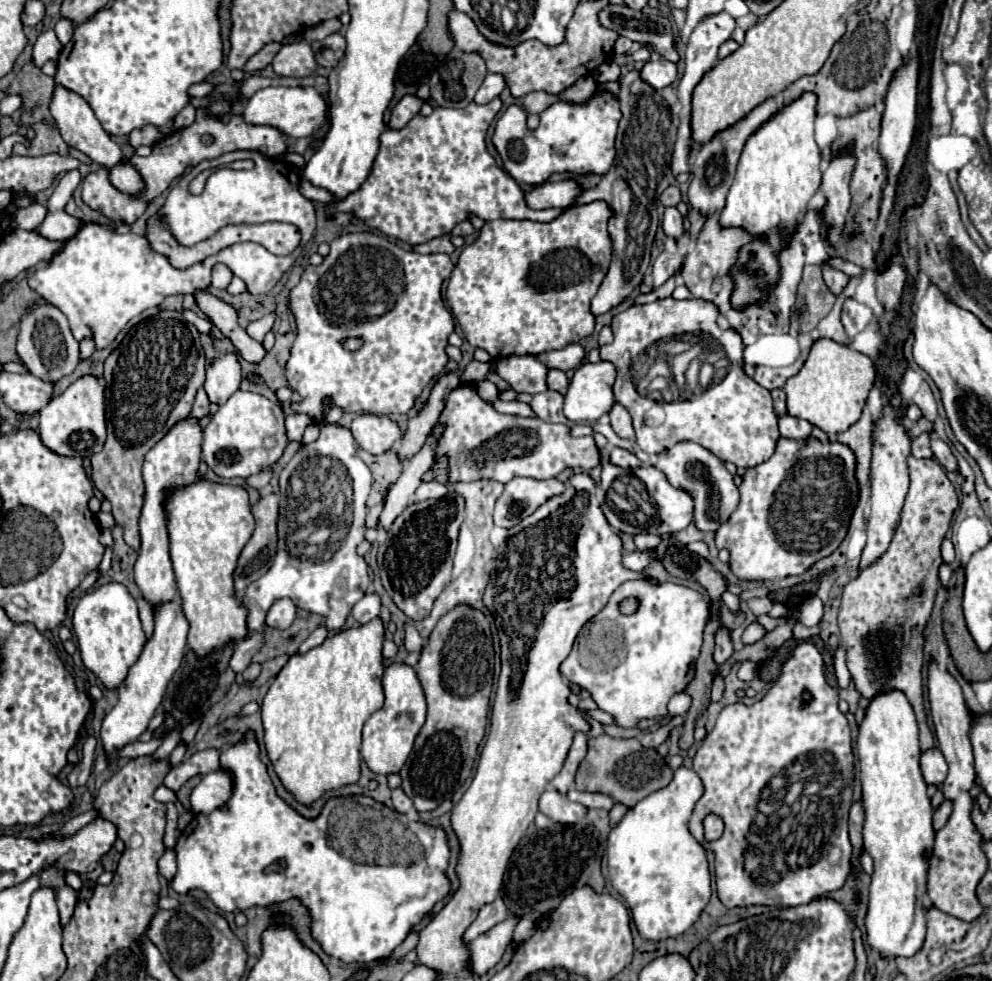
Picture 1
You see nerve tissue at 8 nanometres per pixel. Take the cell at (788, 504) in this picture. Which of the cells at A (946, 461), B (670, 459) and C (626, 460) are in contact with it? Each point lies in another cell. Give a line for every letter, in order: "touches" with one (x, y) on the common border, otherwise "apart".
A: apart
B: touches (734, 510)
C: apart

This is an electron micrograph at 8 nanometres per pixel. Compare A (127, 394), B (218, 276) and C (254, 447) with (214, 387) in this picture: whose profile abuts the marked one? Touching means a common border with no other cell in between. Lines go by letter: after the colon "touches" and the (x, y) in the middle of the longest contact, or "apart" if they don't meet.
A: touches (205, 376)
B: apart
C: touches (229, 398)

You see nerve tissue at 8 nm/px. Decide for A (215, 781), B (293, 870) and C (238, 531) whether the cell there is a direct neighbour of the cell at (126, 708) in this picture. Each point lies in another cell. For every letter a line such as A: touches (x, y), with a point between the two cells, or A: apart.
A: apart
B: apart
C: touches (185, 618)

